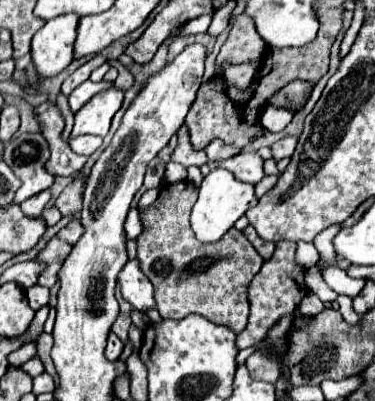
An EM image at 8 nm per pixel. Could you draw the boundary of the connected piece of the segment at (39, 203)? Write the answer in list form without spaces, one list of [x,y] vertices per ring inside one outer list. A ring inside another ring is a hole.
[[[42,191],[40,195],[34,195],[34,197],[30,197],[30,199],[26,199],[22,205],[20,205],[20,209],[26,213],[26,215],[42,215],[42,211],[44,211],[44,207],[46,207],[46,203],[50,201],[50,191]]]

